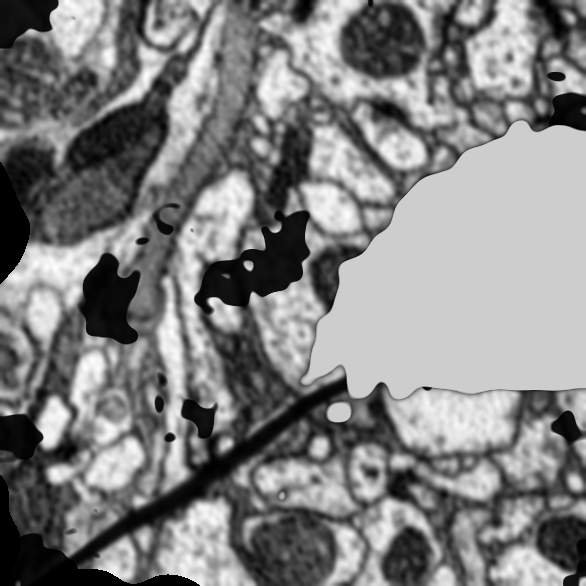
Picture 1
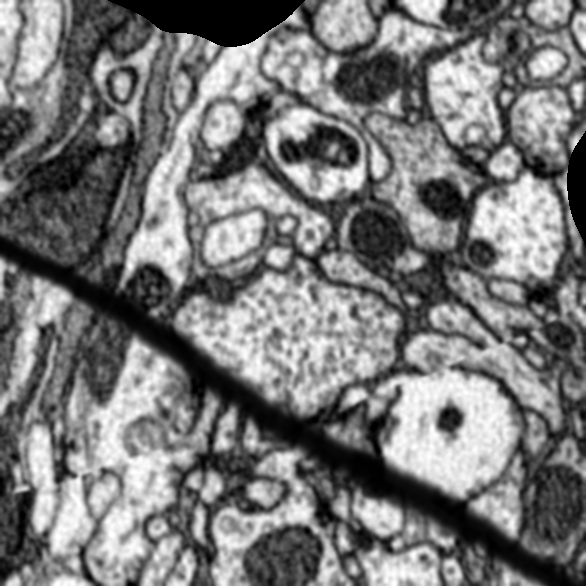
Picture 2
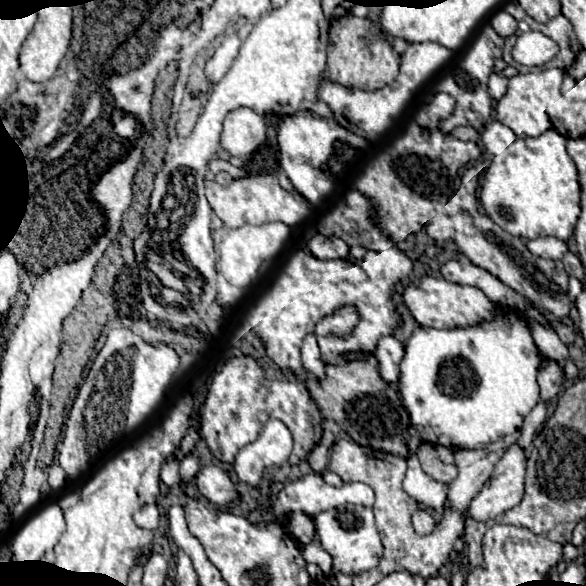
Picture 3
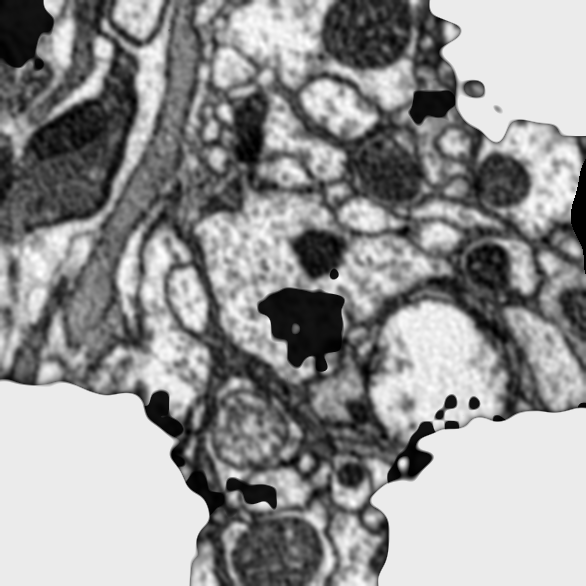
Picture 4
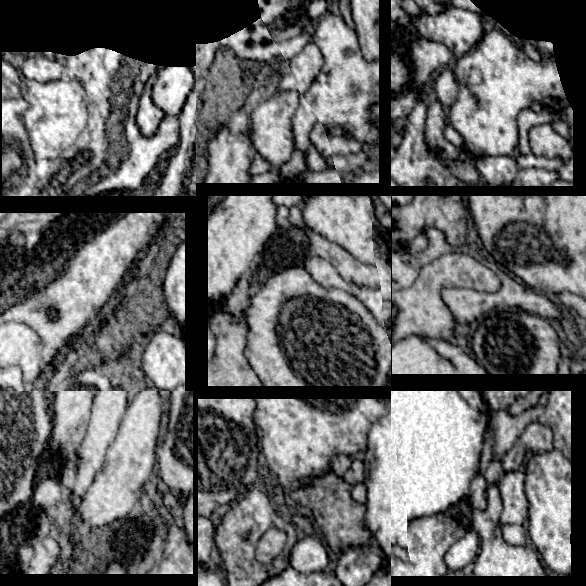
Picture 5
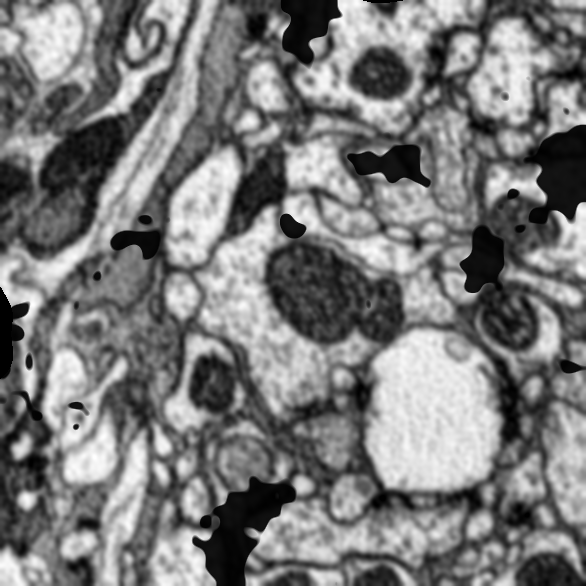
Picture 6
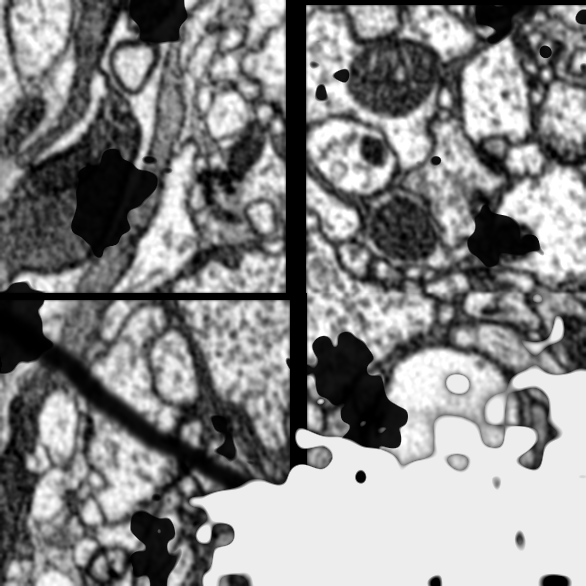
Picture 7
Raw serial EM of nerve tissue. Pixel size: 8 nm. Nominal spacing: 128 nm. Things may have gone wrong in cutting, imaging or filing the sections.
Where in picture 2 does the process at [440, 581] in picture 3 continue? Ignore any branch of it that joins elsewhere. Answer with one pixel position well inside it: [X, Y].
[454, 576]

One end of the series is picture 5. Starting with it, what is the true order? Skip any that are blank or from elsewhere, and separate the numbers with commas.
5, 6, 1, 4, 7, 2, 3

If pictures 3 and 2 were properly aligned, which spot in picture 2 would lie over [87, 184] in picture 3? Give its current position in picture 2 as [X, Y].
[74, 191]

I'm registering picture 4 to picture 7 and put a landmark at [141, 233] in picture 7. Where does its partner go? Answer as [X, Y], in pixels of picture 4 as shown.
[150, 189]

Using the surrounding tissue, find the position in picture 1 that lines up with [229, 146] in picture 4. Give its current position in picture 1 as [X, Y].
[269, 165]

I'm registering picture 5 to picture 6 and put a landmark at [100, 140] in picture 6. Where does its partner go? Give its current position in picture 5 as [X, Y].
[93, 219]

